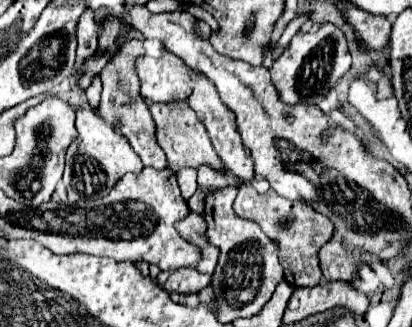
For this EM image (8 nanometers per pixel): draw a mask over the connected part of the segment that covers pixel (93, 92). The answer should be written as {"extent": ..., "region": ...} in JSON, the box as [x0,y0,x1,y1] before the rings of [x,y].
{"extent":[85,76,101,108],"region":[[[97,76],[97,80],[93,80],[93,84],[85,90],[85,96],[89,100],[89,104],[95,108],[99,104],[99,96],[101,96],[101,80]]]}

